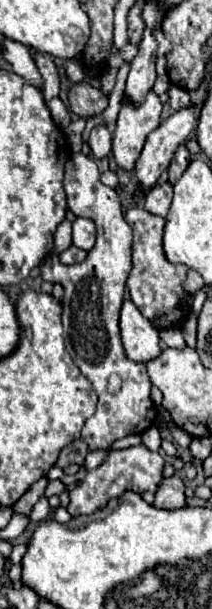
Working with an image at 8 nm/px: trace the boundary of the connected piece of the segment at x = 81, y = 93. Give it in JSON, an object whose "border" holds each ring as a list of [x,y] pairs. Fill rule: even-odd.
{"border":[[[79,83],[69,89],[69,109],[77,113],[79,117],[89,119],[95,113],[101,113],[105,109],[107,97],[93,85]]]}

